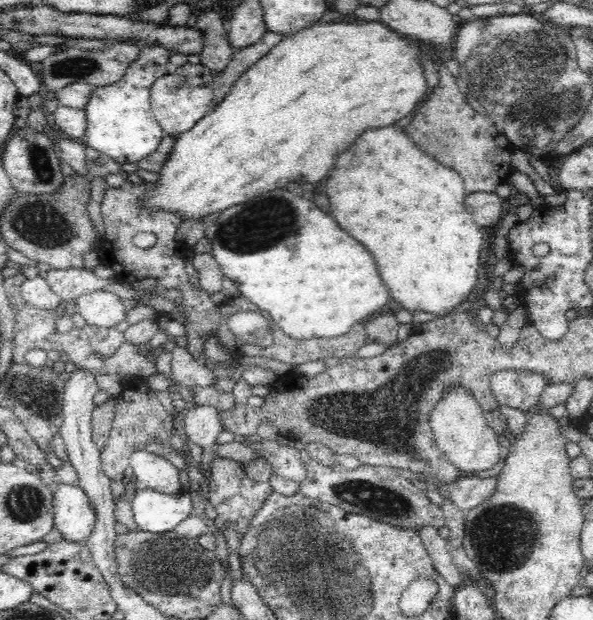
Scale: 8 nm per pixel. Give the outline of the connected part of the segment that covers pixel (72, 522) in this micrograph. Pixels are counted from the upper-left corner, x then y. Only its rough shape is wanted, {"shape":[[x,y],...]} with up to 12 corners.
{"shape":[[80,485],[54,486],[54,528],[82,542],[97,513]]}

